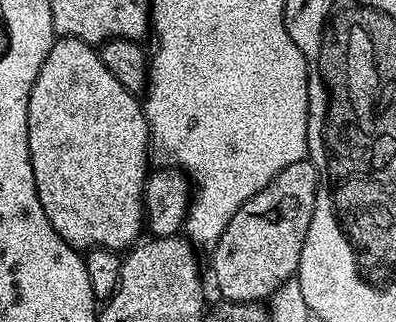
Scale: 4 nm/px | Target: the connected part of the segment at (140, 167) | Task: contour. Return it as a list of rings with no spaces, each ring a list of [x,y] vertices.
[[[67,37],[53,42],[38,77],[32,82],[28,144],[38,201],[42,201],[50,225],[54,225],[62,241],[81,253],[87,253],[93,247],[120,253],[141,238],[140,230],[143,232],[146,227],[144,181],[150,174],[148,122],[141,100],[127,91],[106,65],[102,65],[99,50],[93,44]]]

